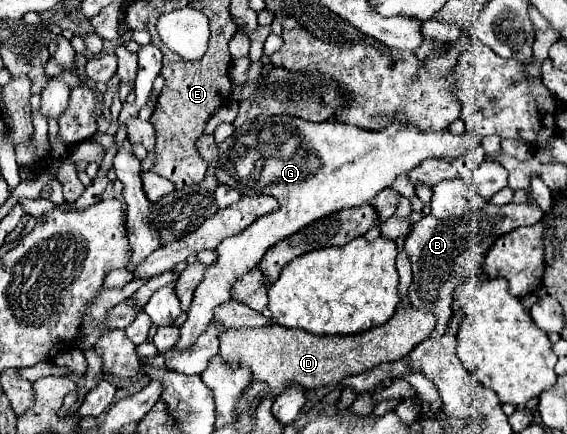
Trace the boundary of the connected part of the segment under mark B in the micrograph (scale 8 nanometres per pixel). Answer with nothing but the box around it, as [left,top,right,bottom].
[405,201,543,337]

